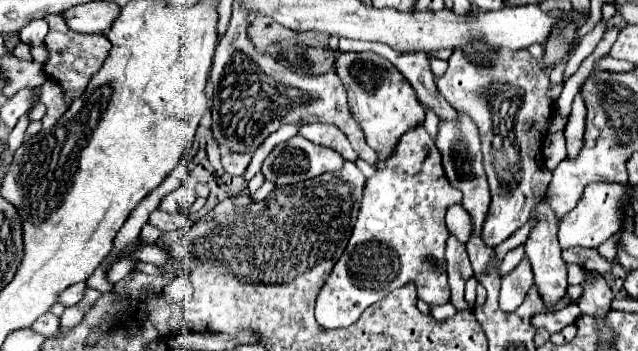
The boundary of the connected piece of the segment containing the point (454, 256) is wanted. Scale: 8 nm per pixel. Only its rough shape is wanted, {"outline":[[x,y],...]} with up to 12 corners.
{"outline":[[447,238],[445,260],[450,302],[458,311],[473,311],[464,299],[473,276],[465,244]]}

